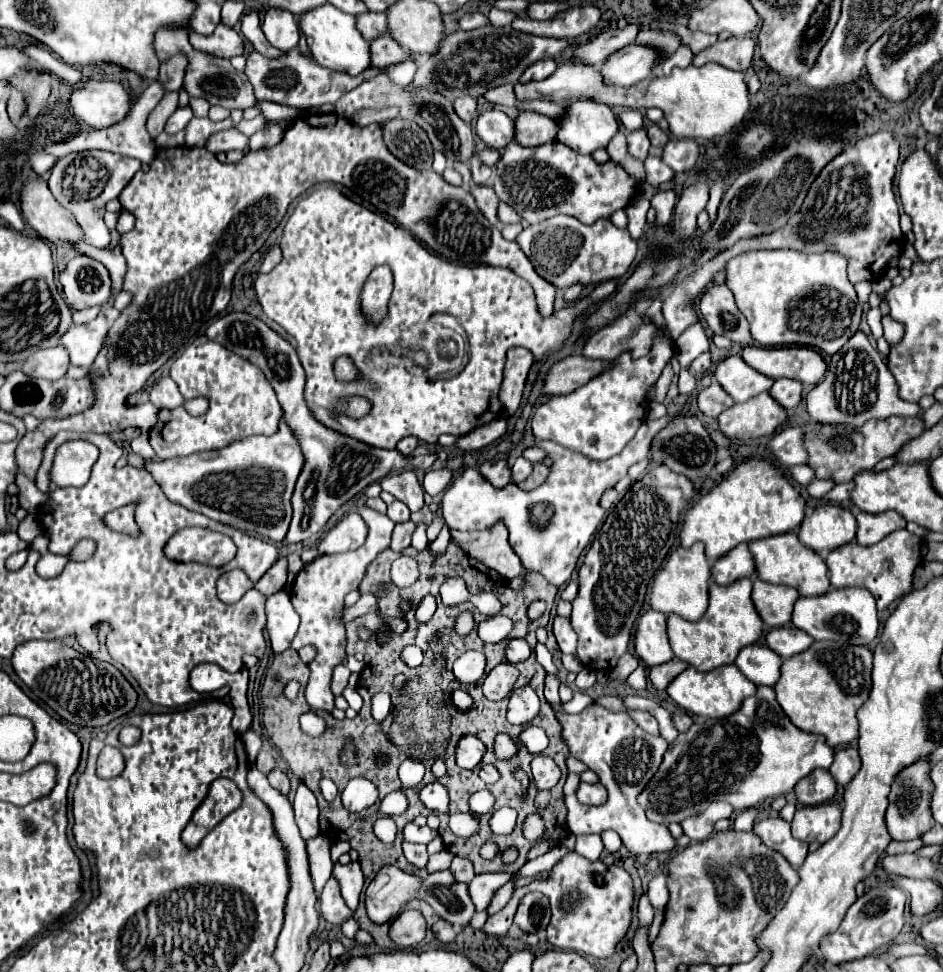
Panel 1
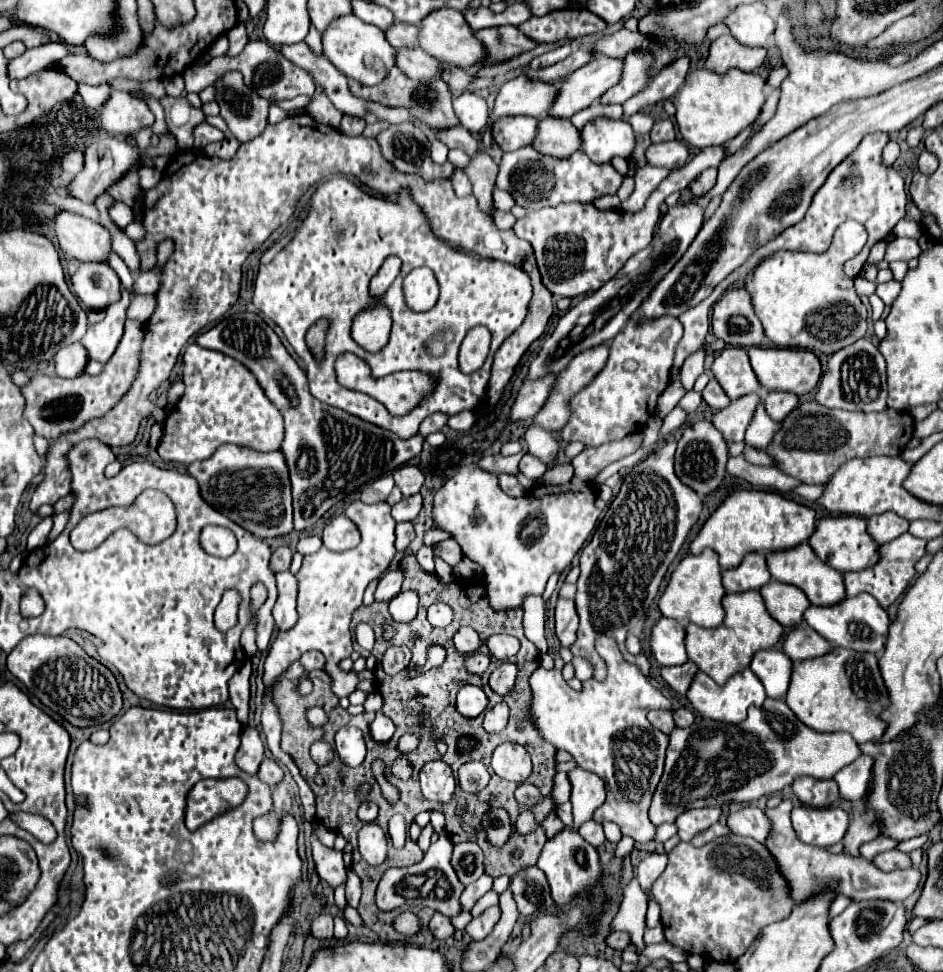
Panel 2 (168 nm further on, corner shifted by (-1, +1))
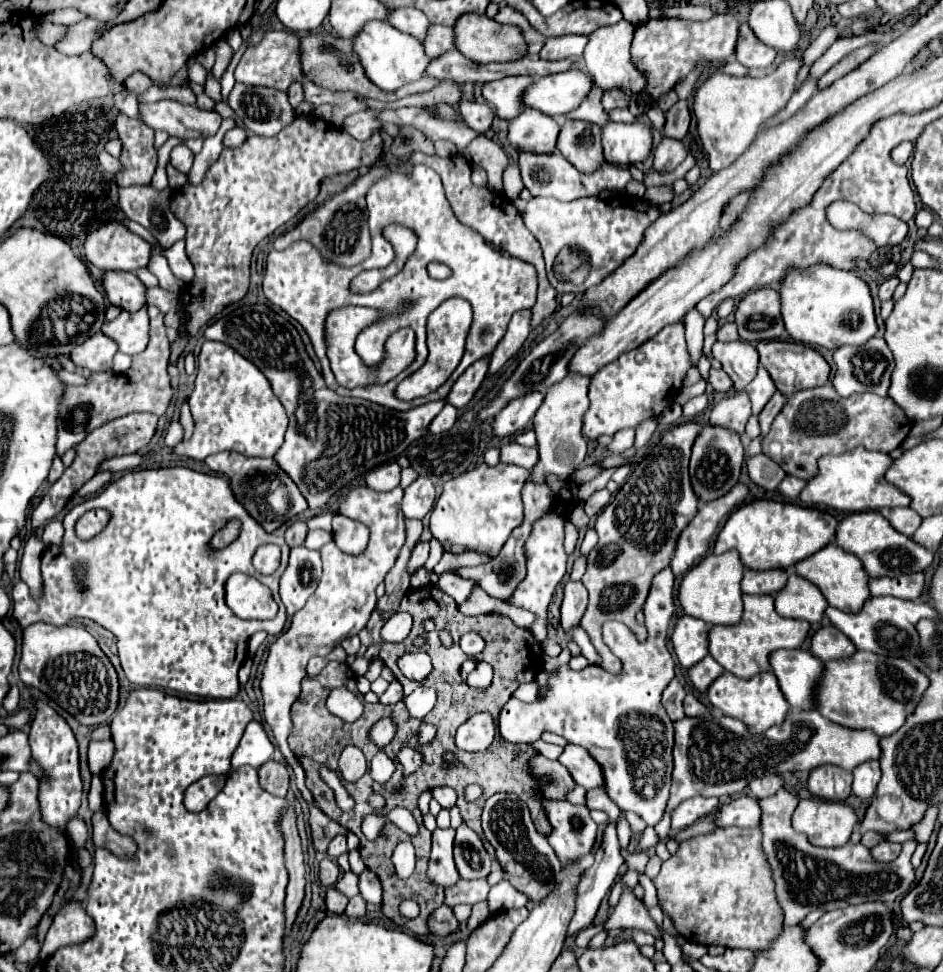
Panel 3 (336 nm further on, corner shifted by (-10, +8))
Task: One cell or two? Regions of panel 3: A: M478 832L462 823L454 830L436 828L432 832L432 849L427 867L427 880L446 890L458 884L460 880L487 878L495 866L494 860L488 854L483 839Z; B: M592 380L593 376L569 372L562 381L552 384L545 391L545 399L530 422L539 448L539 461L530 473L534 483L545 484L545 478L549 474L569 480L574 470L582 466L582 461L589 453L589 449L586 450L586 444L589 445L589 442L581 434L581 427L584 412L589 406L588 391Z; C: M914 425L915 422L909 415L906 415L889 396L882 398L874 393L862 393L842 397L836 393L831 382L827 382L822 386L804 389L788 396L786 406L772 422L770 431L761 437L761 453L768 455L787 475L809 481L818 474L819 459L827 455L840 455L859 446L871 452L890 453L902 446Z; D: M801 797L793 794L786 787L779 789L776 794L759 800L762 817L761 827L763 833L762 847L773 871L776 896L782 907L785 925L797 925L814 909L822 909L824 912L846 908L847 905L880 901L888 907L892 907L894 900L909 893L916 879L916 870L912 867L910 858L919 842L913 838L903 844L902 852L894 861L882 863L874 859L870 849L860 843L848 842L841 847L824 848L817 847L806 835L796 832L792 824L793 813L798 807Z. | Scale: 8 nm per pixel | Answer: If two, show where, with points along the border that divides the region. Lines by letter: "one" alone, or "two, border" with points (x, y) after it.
A: two, border (455, 830), (452, 853), (453, 861), (461, 879)
B: one
C: one
D: one

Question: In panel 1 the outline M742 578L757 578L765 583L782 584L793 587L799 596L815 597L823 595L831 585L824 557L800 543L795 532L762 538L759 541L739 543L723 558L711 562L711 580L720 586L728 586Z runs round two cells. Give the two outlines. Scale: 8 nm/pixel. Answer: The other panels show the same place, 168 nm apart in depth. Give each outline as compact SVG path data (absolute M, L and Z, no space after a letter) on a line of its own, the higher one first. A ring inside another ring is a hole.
M794 531L747 542L747 545L755 563L754 578L761 579L765 583L788 585L796 589L799 596L804 597L823 595L831 589L824 557L800 543Z
M747 542L739 543L735 549L728 551L723 558L711 562L711 580L720 586L728 586L738 579L755 576L755 563Z

